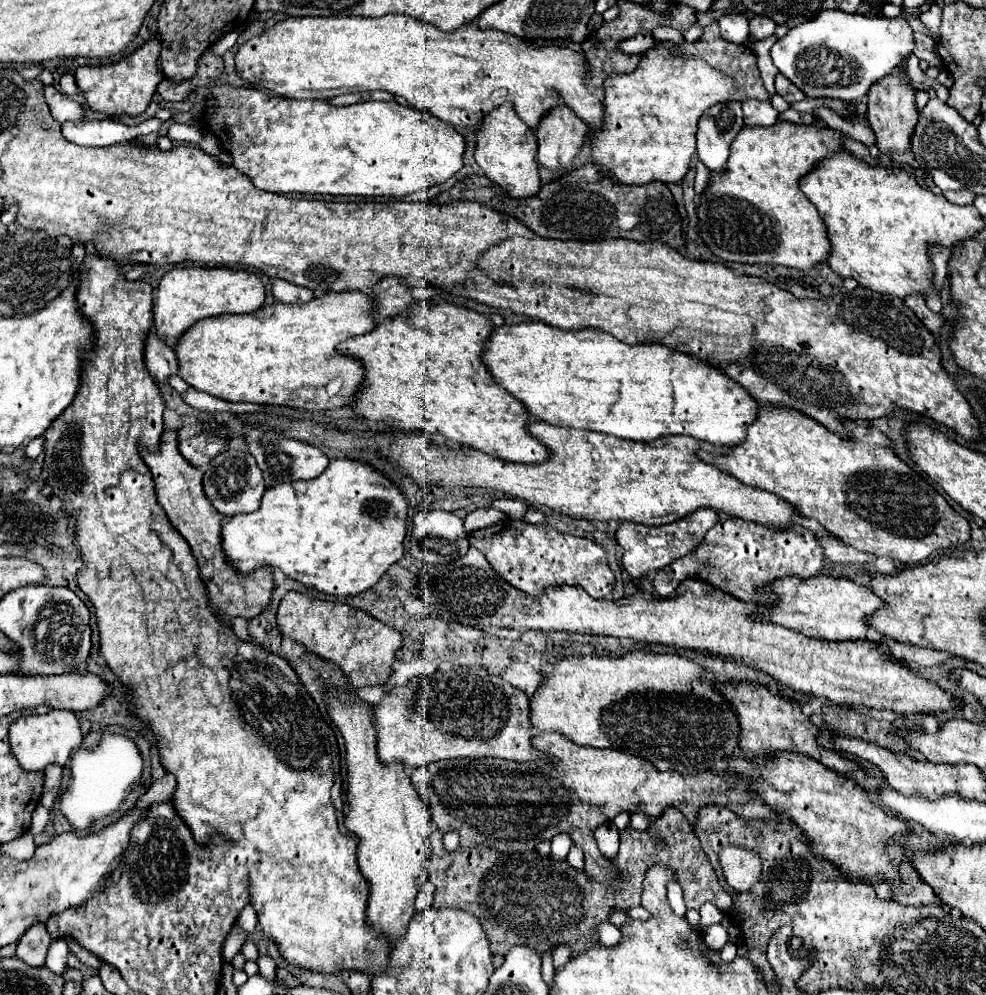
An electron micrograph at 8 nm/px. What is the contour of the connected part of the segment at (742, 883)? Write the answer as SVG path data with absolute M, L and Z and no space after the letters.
M726 846L719 853L719 861L724 877L726 877L726 883L736 893L748 893L762 875L760 857L750 849Z

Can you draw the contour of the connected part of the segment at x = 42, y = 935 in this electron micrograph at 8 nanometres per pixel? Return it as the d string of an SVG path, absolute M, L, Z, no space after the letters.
M36 923L36 925L32 925L32 929L28 929L24 933L24 937L20 937L16 957L22 959L28 965L40 967L46 961L46 953L48 953L48 947L50 947L52 941L54 939L46 931L46 925L44 923Z

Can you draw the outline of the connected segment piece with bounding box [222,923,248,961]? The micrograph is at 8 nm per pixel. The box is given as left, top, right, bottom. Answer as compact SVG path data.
M236 923L234 927L232 927L232 931L230 931L230 935L226 937L226 941L224 941L224 959L226 961L232 961L232 957L240 951L240 947L244 945L244 941L248 941L248 937L246 937L246 933L240 929L240 925Z

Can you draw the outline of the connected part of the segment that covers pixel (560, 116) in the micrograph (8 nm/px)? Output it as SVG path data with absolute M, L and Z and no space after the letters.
M558 107L544 117L536 129L538 163L554 173L568 173L572 161L582 151L588 125L584 125L570 109Z

